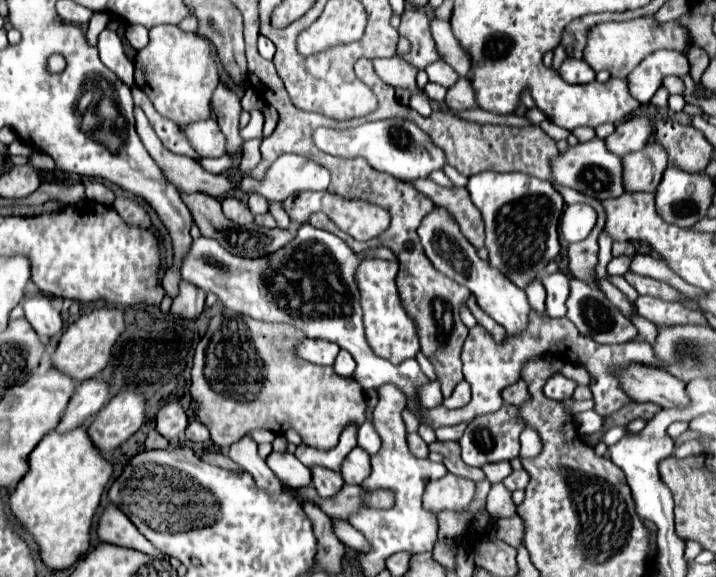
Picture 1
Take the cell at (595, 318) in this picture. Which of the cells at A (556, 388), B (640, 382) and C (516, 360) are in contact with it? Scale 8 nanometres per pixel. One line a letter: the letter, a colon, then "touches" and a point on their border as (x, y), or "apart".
A: apart
B: apart
C: touches (594, 339)

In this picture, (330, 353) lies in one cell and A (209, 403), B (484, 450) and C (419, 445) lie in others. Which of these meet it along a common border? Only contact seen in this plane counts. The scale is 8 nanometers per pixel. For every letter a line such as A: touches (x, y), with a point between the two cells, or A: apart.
A: touches (306, 359)
B: apart
C: apart

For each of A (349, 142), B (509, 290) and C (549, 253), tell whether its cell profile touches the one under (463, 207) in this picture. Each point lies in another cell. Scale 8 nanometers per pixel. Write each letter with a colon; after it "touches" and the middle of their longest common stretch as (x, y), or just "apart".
A: touches (419, 178)
B: touches (464, 235)
C: touches (479, 213)

